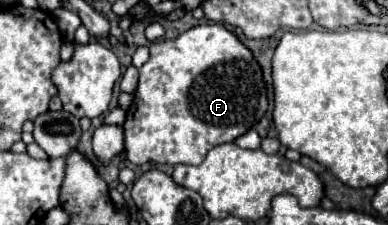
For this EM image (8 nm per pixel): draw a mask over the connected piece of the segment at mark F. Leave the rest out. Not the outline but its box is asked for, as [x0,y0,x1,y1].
[124,23,266,165]

